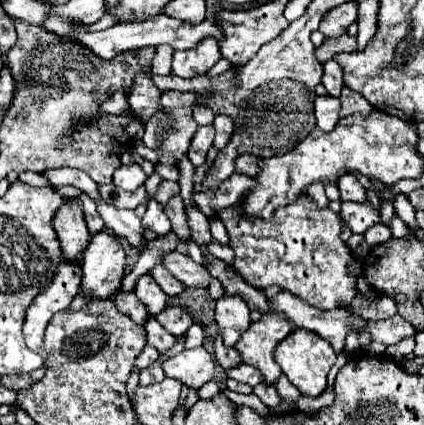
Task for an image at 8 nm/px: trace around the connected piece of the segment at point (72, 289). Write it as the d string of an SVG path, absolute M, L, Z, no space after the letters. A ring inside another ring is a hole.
M60 263L54 281L50 283L50 287L46 287L46 291L42 291L34 303L30 305L30 309L26 311L26 323L24 323L24 337L28 347L38 353L38 355L46 355L44 347L42 347L42 339L44 339L44 329L50 323L52 315L68 309L72 299L78 295L80 291L80 279L82 279L82 271L78 265L70 265L70 263Z

